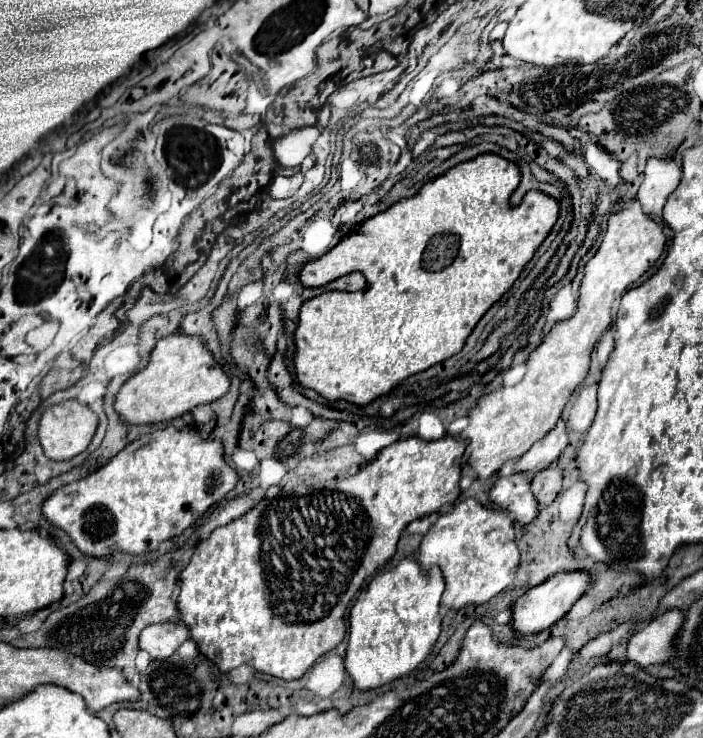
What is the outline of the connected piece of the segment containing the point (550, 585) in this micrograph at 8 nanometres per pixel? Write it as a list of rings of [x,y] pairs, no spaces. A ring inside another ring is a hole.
[[[558,572],[558,574],[550,576],[542,584],[524,592],[512,604],[512,630],[526,636],[526,634],[538,634],[542,630],[550,628],[554,622],[558,622],[562,616],[568,614],[570,606],[586,592],[588,586],[590,586],[588,572]]]

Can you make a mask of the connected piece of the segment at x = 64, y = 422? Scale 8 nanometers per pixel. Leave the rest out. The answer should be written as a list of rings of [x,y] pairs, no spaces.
[[[66,400],[62,404],[48,408],[42,414],[38,438],[46,456],[50,456],[50,460],[68,460],[88,448],[96,428],[98,428],[98,416],[88,406],[80,404],[78,400]]]

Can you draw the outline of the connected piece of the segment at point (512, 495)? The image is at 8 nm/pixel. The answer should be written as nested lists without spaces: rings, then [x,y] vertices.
[[[512,474],[510,478],[498,478],[490,490],[490,502],[510,512],[518,524],[532,522],[538,516],[538,502],[534,500],[534,494],[530,492],[530,480],[532,480],[532,474]]]

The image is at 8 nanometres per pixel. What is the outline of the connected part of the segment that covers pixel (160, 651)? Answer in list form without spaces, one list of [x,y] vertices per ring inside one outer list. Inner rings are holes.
[[[152,624],[140,634],[140,650],[146,650],[152,660],[166,660],[184,640],[188,640],[188,636],[190,630],[184,624]]]

